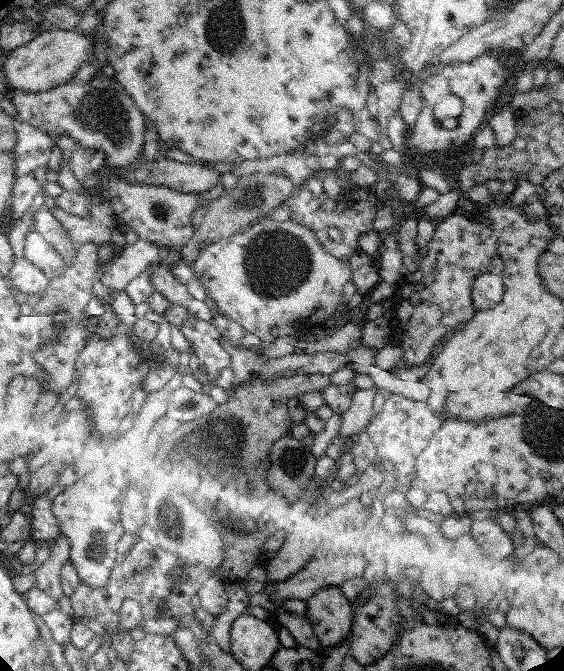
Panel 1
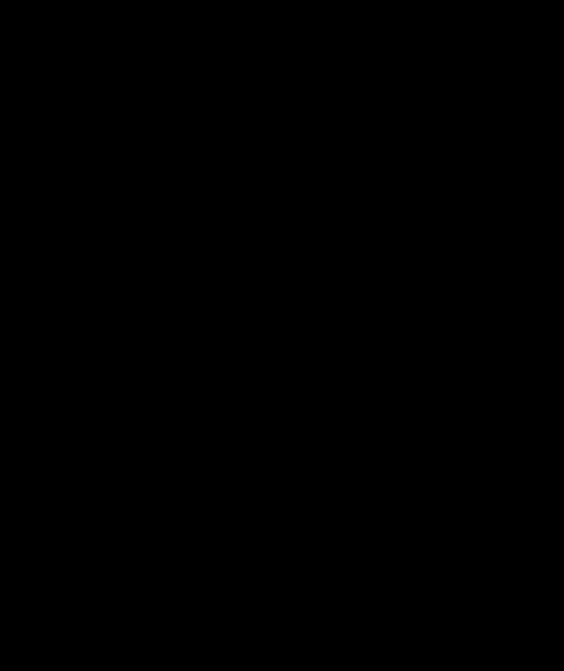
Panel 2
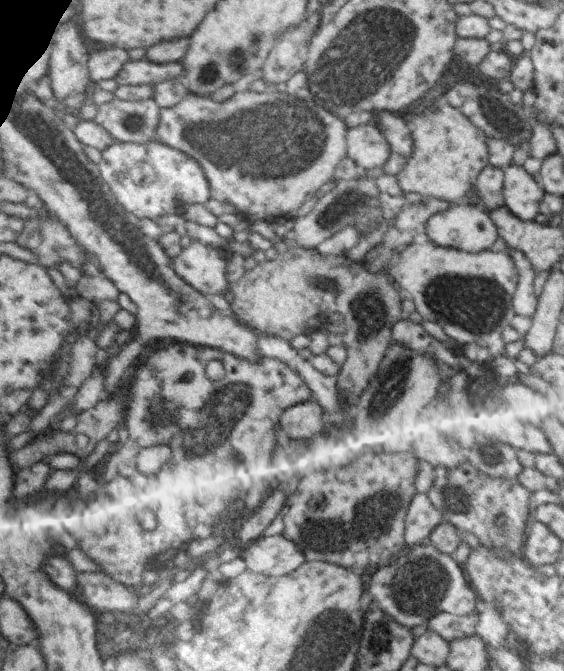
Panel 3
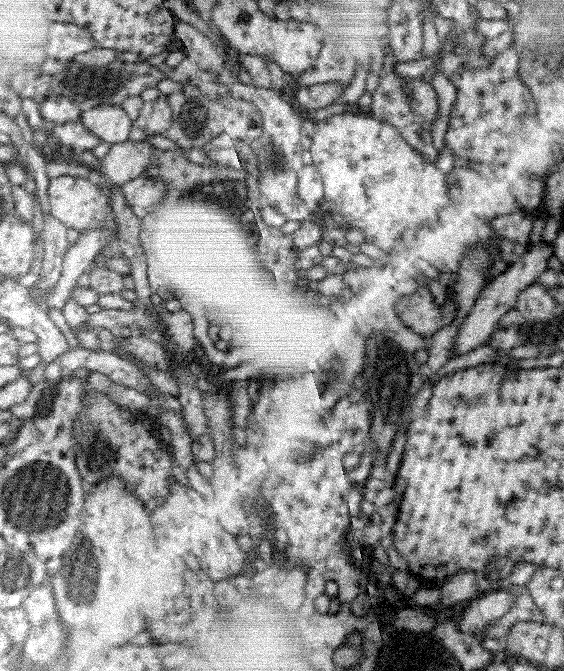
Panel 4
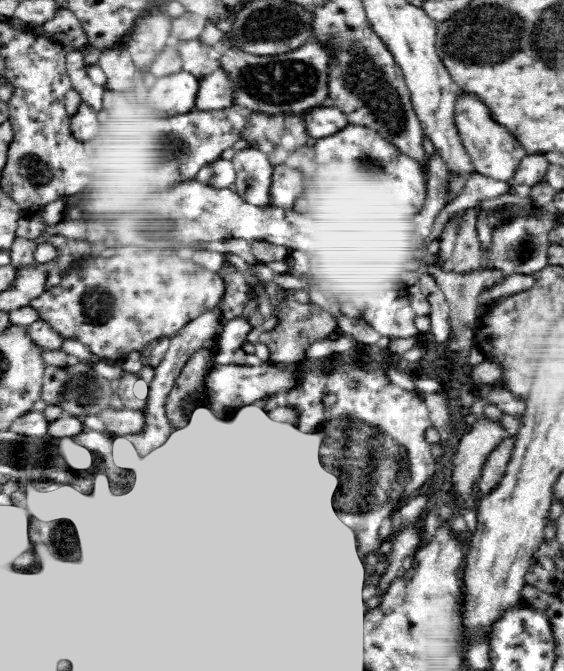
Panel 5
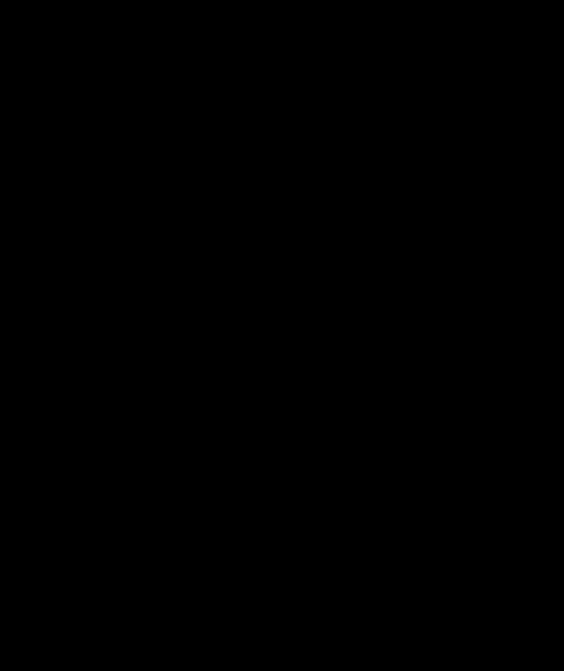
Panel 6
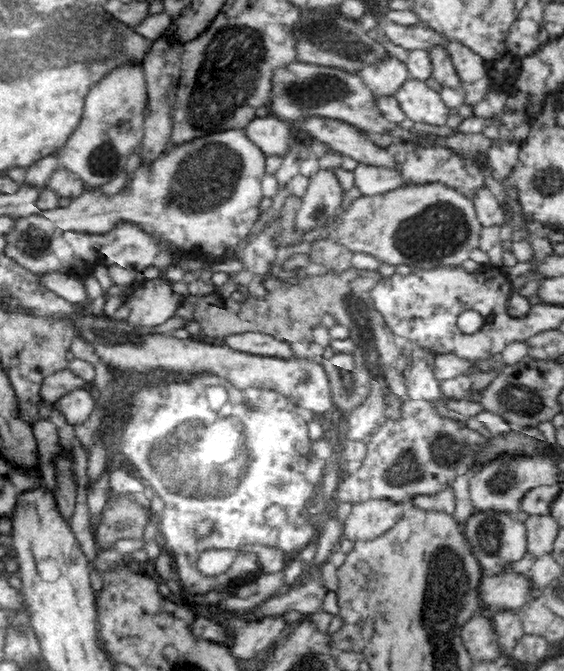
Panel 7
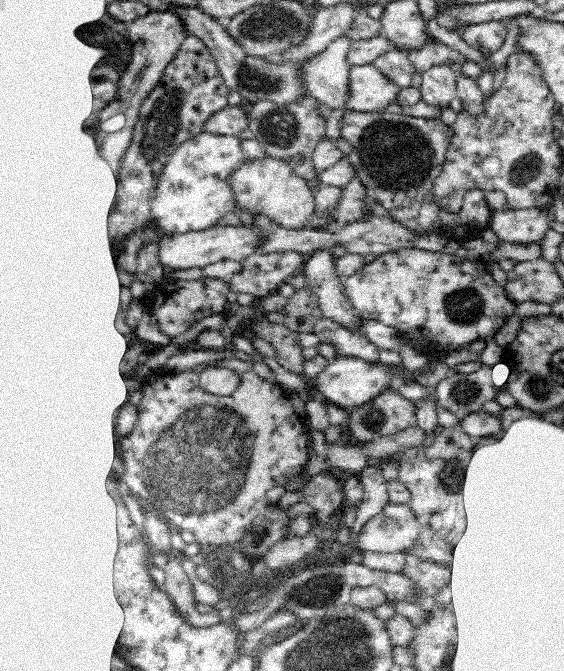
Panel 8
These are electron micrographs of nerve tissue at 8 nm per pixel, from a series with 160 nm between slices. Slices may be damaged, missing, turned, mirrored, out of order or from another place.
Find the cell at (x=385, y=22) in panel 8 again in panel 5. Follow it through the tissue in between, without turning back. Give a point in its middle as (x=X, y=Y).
(x=150, y=36)

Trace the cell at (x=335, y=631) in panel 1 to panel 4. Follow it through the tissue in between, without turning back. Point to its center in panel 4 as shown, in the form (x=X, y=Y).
(x=75, y=202)

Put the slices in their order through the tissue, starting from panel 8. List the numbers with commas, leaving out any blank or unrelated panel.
8, 5, 7, 3, 4, 1

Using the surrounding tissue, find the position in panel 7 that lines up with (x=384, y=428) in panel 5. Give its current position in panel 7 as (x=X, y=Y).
(x=161, y=420)

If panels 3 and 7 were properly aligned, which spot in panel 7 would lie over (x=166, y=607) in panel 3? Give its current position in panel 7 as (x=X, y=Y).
(x=296, y=615)

